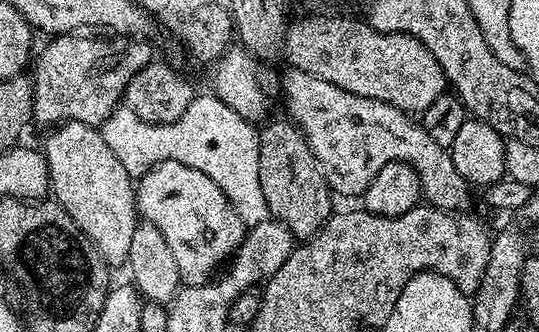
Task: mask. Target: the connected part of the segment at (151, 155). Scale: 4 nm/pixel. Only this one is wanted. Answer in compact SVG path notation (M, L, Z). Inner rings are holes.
M211 92L197 93L190 108L170 124L156 124L142 120L126 105L117 106L114 113L99 127L100 135L106 140L110 152L118 156L122 168L133 176L145 174L152 166L166 160L178 160L190 168L198 168L222 188L232 201L233 208L251 228L260 222L269 221L266 196L262 196L262 183L258 180L258 148L260 136L257 127L247 122L230 104Z

